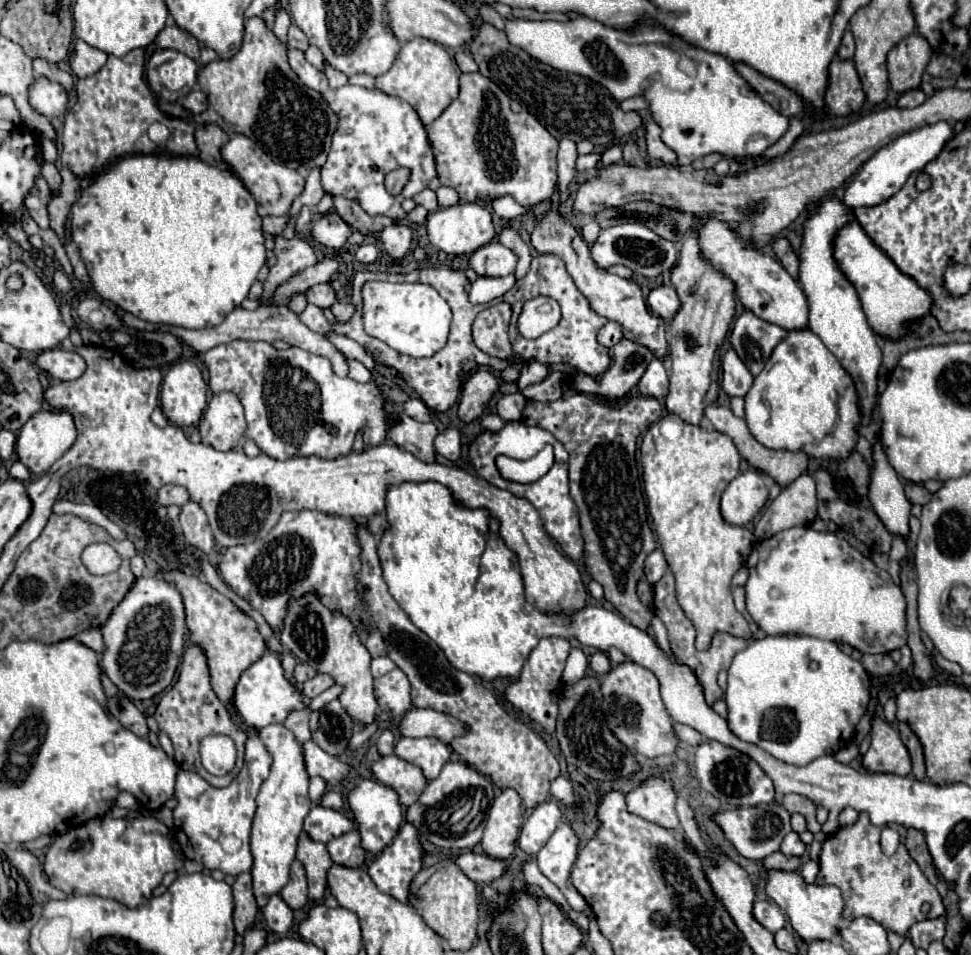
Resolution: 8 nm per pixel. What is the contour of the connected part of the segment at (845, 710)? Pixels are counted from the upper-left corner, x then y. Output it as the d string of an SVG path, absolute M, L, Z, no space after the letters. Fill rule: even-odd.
M766 636L740 650L728 668L728 726L744 740L764 748L774 758L804 766L820 756L836 754L852 736L870 702L870 676L864 666L846 656L834 642L812 636Z

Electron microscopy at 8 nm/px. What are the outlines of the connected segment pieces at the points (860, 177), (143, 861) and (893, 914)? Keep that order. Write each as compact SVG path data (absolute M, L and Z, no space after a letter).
M936 122L936 124L928 124L928 126L922 126L922 128L916 128L912 132L898 136L888 146L880 148L870 160L866 160L860 172L848 182L846 192L844 192L844 204L850 208L876 206L888 200L888 196L896 194L914 172L918 172L918 188L926 190L930 186L930 178L924 174L924 166L940 154L940 148L944 148L946 140L952 134L954 132L948 122Z
M154 816L132 820L94 818L58 836L46 852L44 872L56 888L68 896L100 896L138 908L152 898L152 890L162 884L164 874L176 870L176 848L172 832Z
M860 812L856 824L830 834L822 846L820 872L816 876L816 884L834 884L842 890L844 920L868 916L896 934L906 934L910 926L926 918L944 916L946 910L938 890L928 882L928 878L910 858L904 846L906 828L898 826L900 846L892 856L886 856L882 852L880 832L882 828L874 826L866 812Z

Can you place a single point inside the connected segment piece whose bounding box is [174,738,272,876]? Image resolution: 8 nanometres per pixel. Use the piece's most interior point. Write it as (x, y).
(204, 815)

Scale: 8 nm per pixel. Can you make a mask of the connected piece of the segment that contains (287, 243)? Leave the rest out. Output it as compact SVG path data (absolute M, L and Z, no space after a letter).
M274 236L274 242L276 242L274 254L276 254L278 262L270 268L270 274L268 274L266 282L264 282L262 300L268 300L272 296L272 292L274 292L274 288L280 282L288 280L296 272L300 272L300 270L304 270L304 268L308 268L308 266L318 262L316 254L314 254L314 248L302 238L286 240L282 236Z

